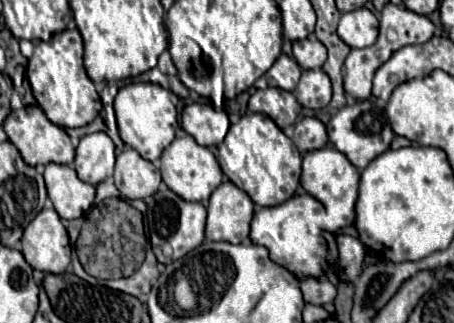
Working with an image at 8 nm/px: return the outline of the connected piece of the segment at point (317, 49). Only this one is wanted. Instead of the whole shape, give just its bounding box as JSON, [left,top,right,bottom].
[293,33,327,69]

